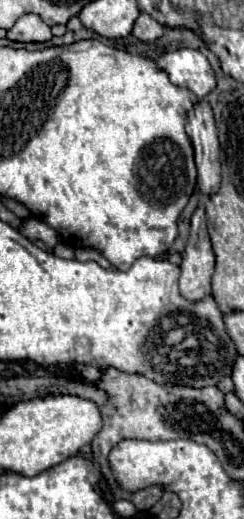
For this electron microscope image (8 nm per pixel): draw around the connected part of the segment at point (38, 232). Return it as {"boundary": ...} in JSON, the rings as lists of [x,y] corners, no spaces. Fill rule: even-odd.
{"boundary":[[[35,218],[25,220],[25,222],[23,222],[23,230],[21,230],[21,232],[23,232],[29,240],[41,240],[41,242],[45,242],[49,248],[55,248],[55,246],[57,246],[57,242],[59,242],[57,232],[55,232],[53,228],[49,228],[45,222],[35,220]]]}

